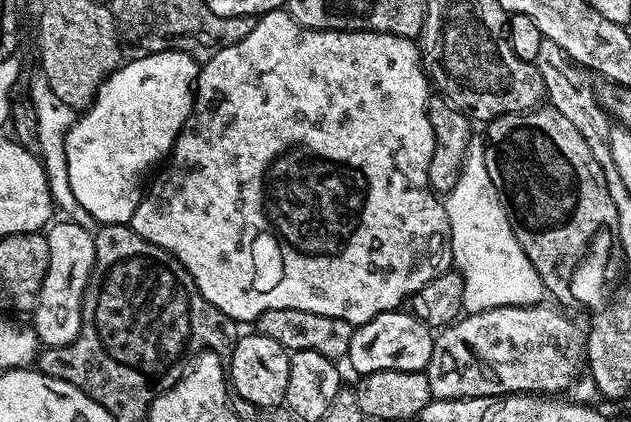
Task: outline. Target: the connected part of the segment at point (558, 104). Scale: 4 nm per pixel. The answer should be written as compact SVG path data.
M543 40L535 65L543 78L546 97L550 105L580 131L597 164L602 166L602 164L607 164L607 160L613 160L608 140L609 130L613 126L606 109L600 102L598 93L593 90L589 80L590 75L575 65L552 40Z

